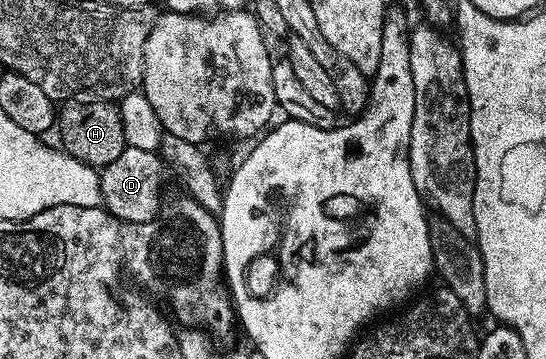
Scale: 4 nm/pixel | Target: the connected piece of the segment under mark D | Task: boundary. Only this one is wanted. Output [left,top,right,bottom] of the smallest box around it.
[100,147,167,223]

